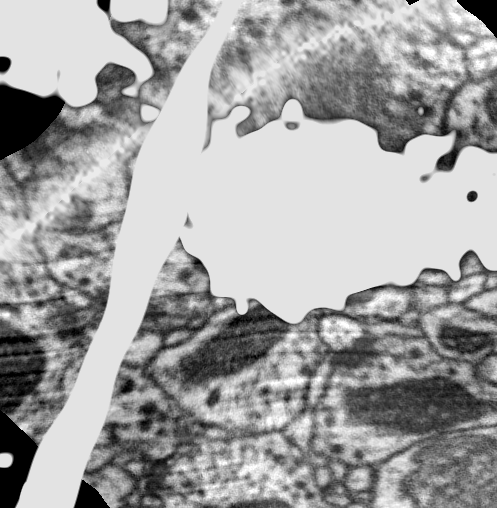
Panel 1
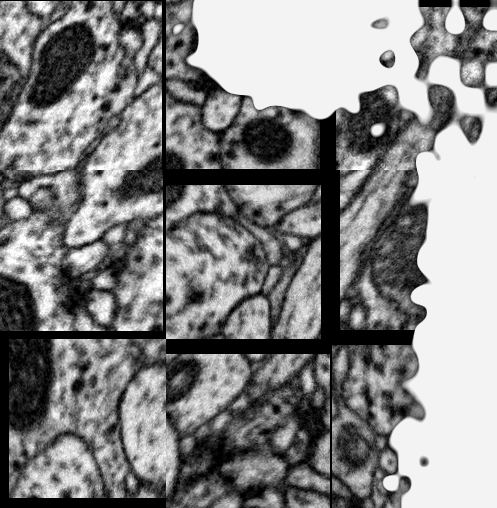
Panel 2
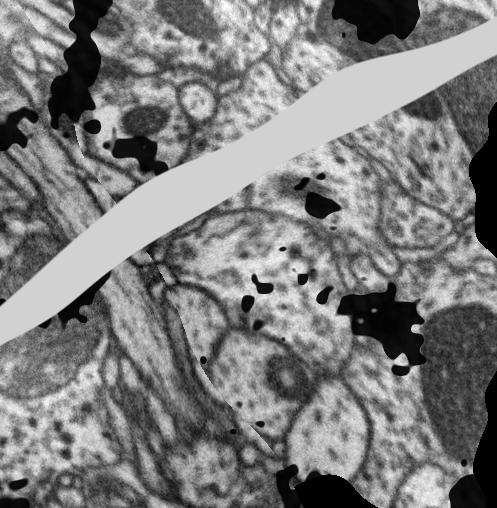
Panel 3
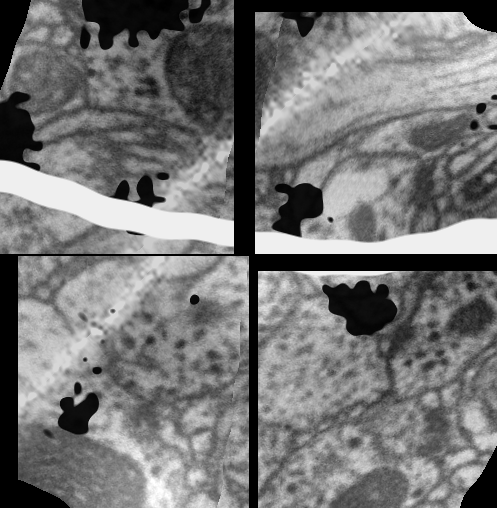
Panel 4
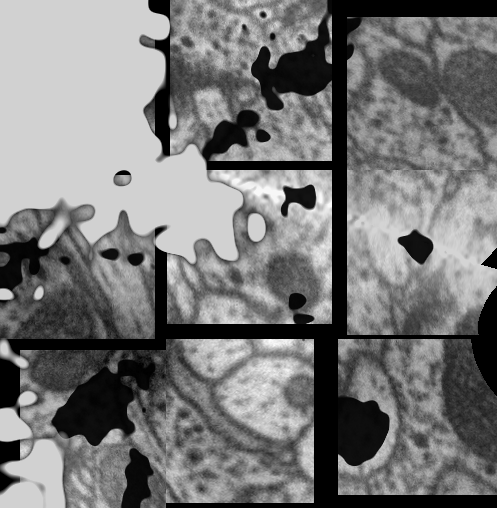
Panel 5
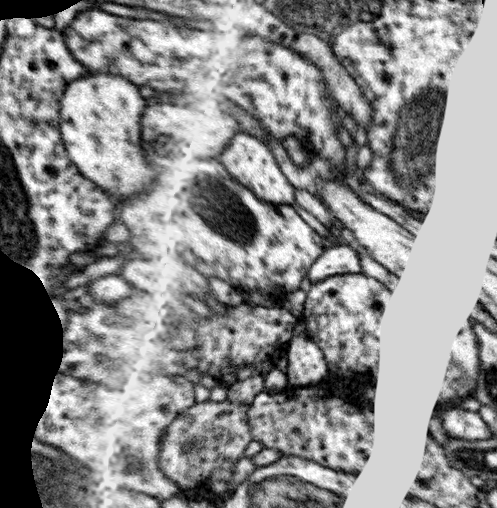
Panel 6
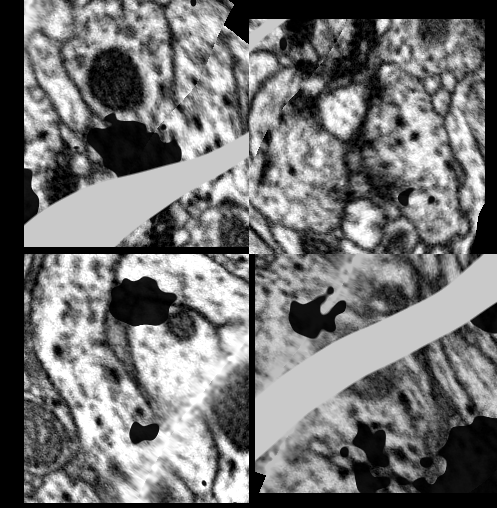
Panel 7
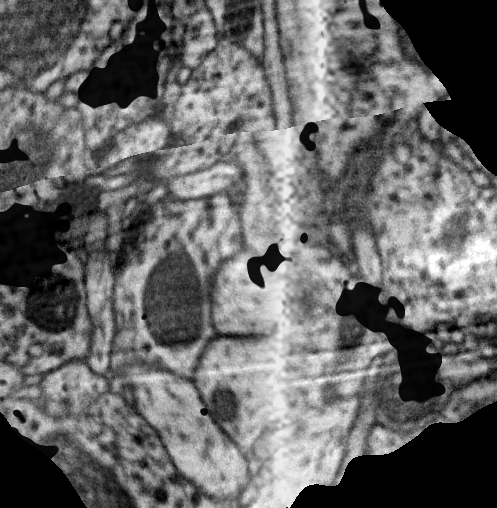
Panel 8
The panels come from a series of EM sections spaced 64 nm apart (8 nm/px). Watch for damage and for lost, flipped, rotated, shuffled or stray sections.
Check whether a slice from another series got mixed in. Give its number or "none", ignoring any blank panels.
none

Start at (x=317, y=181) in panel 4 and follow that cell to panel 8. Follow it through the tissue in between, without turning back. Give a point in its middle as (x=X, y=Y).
(x=220, y=176)

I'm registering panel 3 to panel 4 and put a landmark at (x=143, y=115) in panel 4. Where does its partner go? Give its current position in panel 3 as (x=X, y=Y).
(x=101, y=402)

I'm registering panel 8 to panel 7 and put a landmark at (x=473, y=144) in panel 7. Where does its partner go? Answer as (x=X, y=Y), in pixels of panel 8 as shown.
(x=80, y=37)

